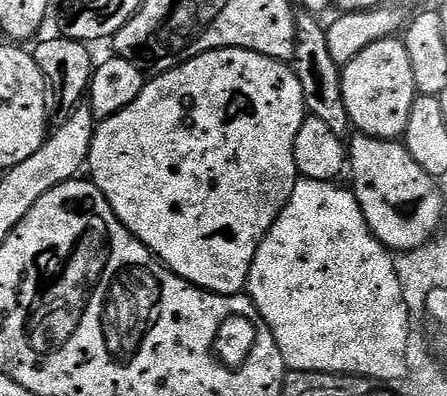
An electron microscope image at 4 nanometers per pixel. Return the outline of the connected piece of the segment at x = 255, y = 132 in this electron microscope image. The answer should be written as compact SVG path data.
M217 48L147 79L136 102L101 121L95 127L92 138L88 176L104 194L119 222L181 280L187 280L188 283L195 284L206 292L215 292L218 296L236 296L247 287L256 250L284 210L288 198L292 198L292 190L300 179L294 147L296 134L300 134L300 126L306 121L307 115L304 90L301 89L297 75L289 63L273 60L264 54L256 54L243 48Z

